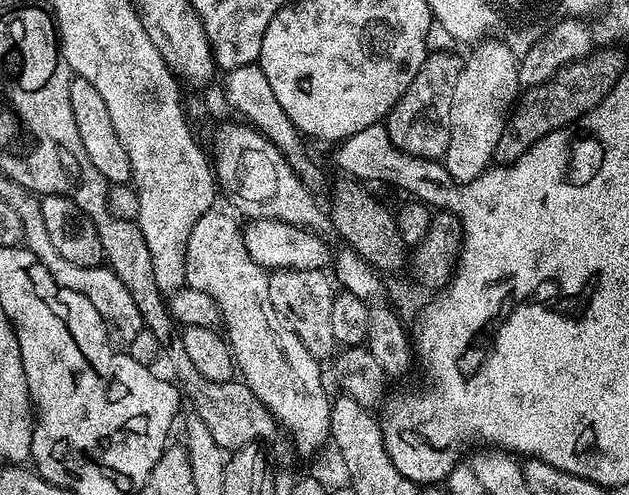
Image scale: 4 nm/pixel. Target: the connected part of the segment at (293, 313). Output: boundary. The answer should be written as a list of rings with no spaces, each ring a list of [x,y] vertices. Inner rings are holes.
[[[323,268],[318,269],[277,269],[269,276],[270,303],[274,303],[274,311],[287,321],[288,326],[302,339],[306,351],[318,359],[331,358],[338,342],[334,339],[334,285],[324,274]]]

